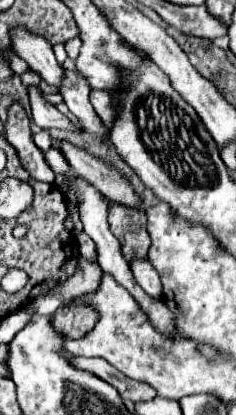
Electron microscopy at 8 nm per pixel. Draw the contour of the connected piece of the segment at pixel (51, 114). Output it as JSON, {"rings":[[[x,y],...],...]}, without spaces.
{"rings":[[[36,86],[28,88],[28,92],[30,92],[30,102],[32,102],[32,118],[40,128],[46,128],[46,130],[60,128],[66,132],[78,132],[78,128],[64,114],[60,114],[52,104],[40,98],[40,92]]]}

